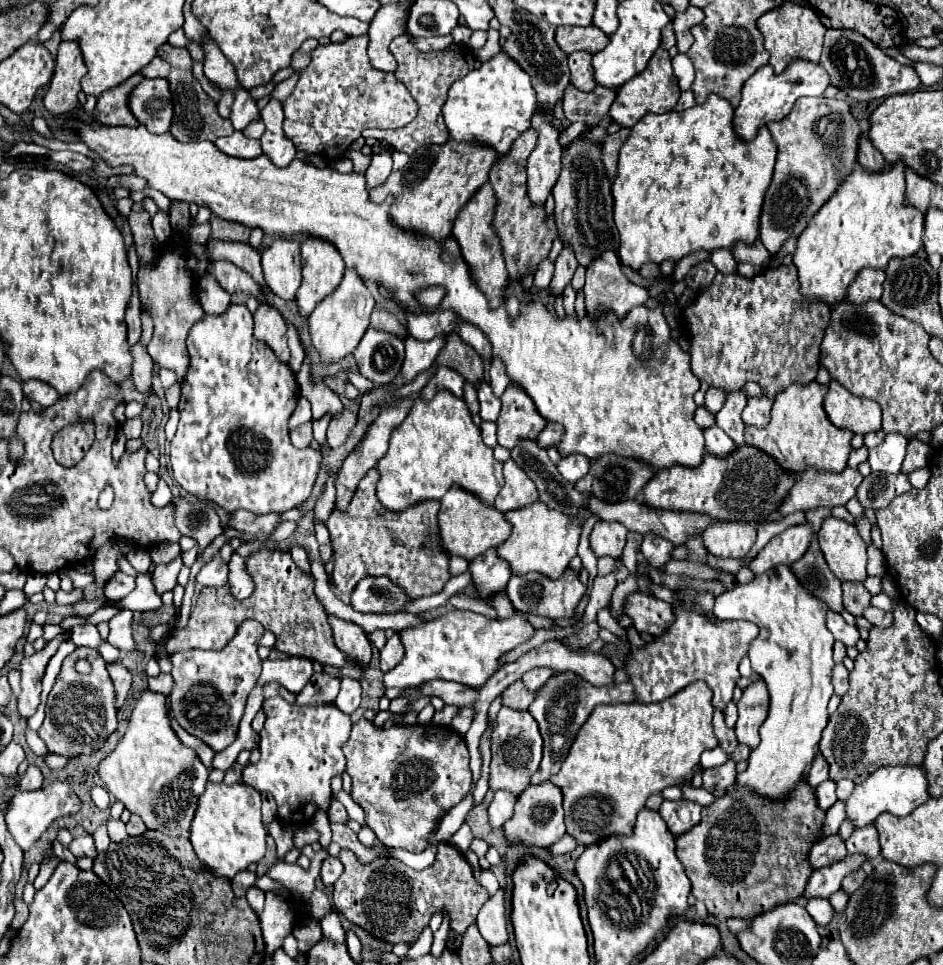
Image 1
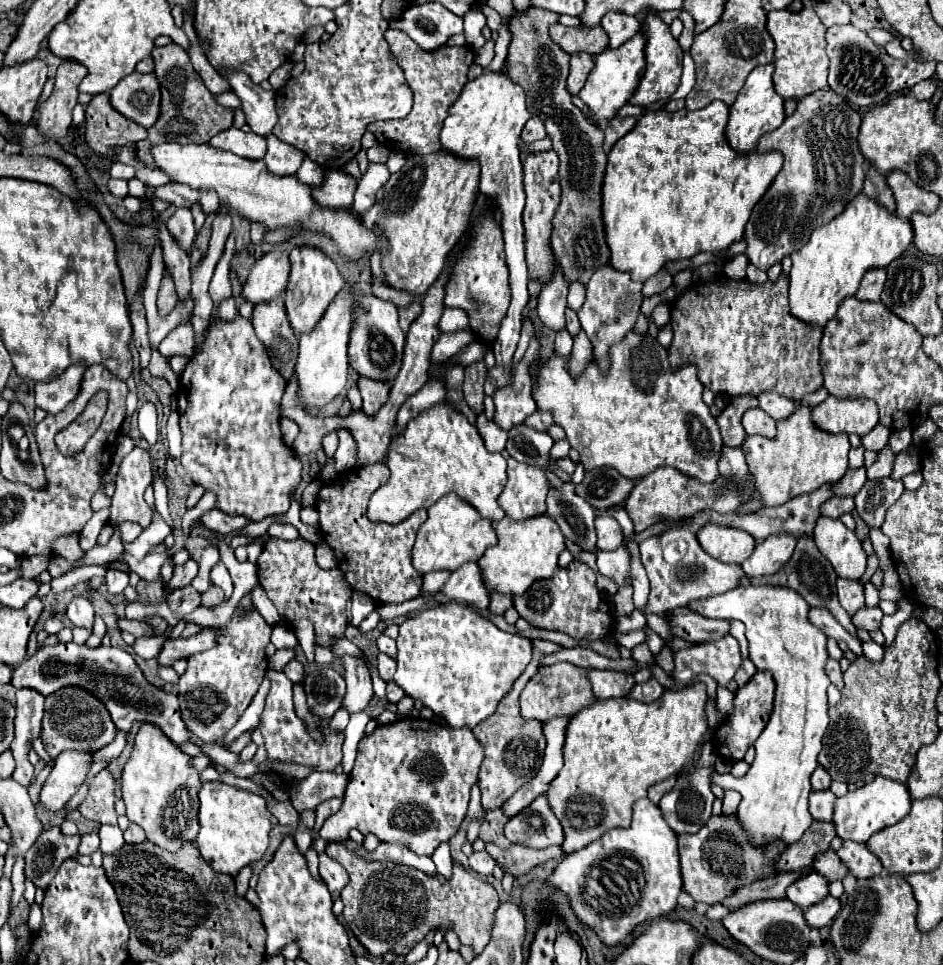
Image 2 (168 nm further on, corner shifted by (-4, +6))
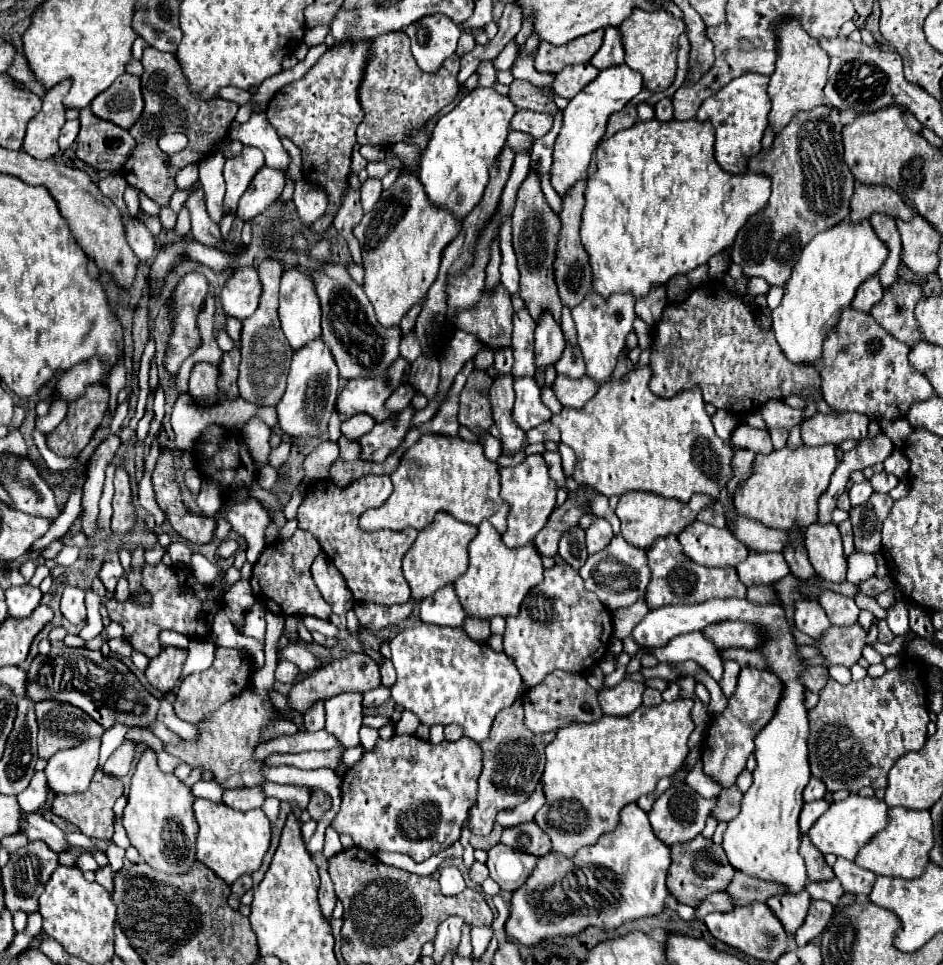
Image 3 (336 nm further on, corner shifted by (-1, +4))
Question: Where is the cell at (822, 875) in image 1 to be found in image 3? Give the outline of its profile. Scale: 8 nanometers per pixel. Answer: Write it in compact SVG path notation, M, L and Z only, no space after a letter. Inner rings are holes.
M803 889L799 895L773 895L767 899L767 905L773 909L783 927L789 933L795 933L809 911L811 895L807 889Z

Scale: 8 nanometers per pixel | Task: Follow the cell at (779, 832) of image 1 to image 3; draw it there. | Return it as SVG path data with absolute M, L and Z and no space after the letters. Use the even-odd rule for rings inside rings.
M697 835L687 843L677 843L671 847L671 867L667 875L667 889L673 897L679 899L679 903L697 907L707 895L715 891L723 891L731 875L735 873L737 871L731 869L731 865L727 863L727 855L723 855L723 847L703 835Z

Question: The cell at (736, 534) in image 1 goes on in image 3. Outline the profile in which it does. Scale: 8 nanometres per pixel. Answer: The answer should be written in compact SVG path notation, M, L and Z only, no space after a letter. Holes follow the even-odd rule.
M699 521L685 527L679 541L685 555L705 567L735 567L749 555L749 549L727 527L717 529Z

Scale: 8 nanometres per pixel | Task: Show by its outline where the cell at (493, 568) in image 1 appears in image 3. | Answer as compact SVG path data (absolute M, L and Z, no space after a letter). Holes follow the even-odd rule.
M453 583L447 587L441 587L435 591L435 595L423 599L421 603L421 621L435 623L435 625L451 625L459 627L467 619L467 613L463 611L463 605L459 603L455 595Z

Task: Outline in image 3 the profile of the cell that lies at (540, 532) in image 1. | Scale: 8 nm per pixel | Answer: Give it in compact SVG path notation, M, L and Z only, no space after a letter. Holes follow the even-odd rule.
M483 521L479 525L477 537L469 545L469 569L455 581L455 591L469 617L509 617L519 613L519 605L529 589L543 581L543 571L545 567L541 555L539 551L535 551L533 543L527 543L527 547L509 549L503 543L499 531L495 531L491 523Z

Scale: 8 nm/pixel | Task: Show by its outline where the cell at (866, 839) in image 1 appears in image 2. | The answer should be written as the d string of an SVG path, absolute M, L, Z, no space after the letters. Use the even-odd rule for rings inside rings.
M844 841L836 853L840 861L846 865L848 873L856 879L872 879L882 871L878 857L874 857L866 849L866 845L854 845L854 841Z

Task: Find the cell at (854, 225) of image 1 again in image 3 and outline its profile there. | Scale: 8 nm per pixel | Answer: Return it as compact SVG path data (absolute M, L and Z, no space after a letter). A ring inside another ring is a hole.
M847 219L821 231L803 247L801 257L785 283L783 301L773 311L775 339L789 361L815 363L821 357L823 339L839 323L841 311L851 305L857 287L871 275L877 275L887 255L887 245L875 235L869 219L861 219L859 223Z

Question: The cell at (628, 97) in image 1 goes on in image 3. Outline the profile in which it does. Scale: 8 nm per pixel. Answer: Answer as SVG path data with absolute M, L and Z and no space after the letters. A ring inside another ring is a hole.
M635 9L621 25L623 35L623 47L625 47L625 63L643 75L643 85L651 93L659 93L667 89L677 71L677 37L683 33L685 23L681 19L675 19L665 9L659 11L645 11Z

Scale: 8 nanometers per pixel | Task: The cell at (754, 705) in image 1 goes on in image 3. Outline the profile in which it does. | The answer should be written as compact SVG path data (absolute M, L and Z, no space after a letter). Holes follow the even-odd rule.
M745 667L739 673L739 683L735 693L729 697L727 709L717 715L707 731L707 741L703 749L703 771L719 781L723 787L735 785L737 775L745 769L747 757L753 753L753 739L771 721L775 707L781 699L783 683L767 669Z

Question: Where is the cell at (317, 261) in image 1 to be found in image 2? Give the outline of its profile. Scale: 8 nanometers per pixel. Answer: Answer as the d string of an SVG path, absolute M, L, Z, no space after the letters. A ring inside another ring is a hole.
M306 245L294 247L290 251L290 277L288 277L288 287L284 293L286 315L294 333L300 335L300 333L312 331L342 287L344 287L344 279L336 263L328 259L320 249L306 247Z

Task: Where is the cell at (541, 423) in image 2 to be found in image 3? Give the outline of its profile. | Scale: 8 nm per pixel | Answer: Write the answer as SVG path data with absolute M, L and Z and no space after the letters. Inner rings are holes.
M533 377L515 379L515 397L513 419L523 431L529 431L551 419L551 411L543 405L541 389Z

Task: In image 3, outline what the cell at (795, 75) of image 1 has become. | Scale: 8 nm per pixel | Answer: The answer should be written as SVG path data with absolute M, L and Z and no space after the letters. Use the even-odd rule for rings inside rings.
M745 73L733 79L717 95L703 101L697 119L709 119L715 127L715 159L727 173L745 173L747 159L761 151L761 137L769 125L771 99L767 95L769 77L757 73Z

